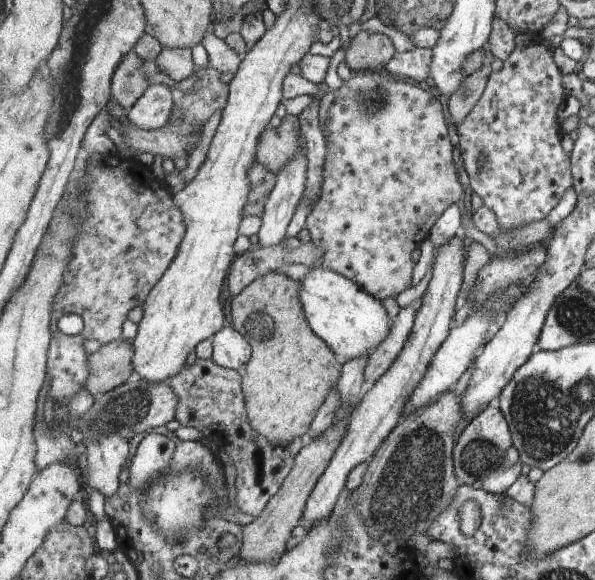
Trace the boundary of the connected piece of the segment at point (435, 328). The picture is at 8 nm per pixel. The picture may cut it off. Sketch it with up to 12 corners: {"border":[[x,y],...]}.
{"border":[[455,237],[437,255],[413,334],[349,415],[311,493],[307,532],[327,522],[347,477],[373,460],[450,337],[464,267]]}

